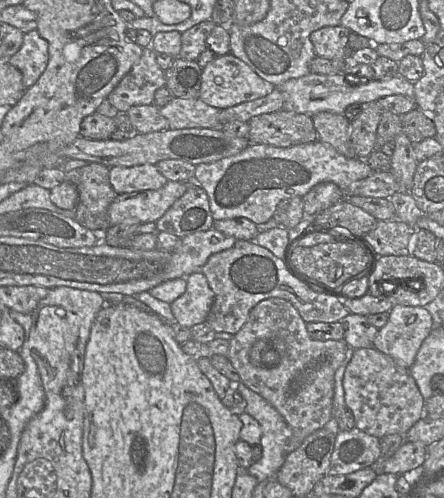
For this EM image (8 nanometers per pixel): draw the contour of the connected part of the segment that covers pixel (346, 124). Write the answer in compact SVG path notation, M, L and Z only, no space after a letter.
M319 112L313 116L313 123L319 141L345 157L356 157L350 141L350 122L343 114Z

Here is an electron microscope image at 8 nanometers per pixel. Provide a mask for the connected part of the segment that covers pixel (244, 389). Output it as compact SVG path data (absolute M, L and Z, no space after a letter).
M241 381L233 385L247 403L245 412L257 420L262 430L262 457L246 472L254 476L258 482L270 480L285 462L292 430L283 416L262 396Z

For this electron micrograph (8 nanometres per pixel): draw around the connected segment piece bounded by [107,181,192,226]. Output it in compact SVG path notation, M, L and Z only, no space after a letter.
M167 181L166 184L158 190L147 190L118 195L108 207L109 226L119 224L128 218L135 218L140 223L155 223L171 205L185 193L190 182L192 181Z

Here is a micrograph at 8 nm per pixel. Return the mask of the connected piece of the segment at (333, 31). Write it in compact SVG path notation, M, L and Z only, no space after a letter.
M337 26L322 27L310 35L316 56L332 61L344 61L344 49L351 32L348 28Z

